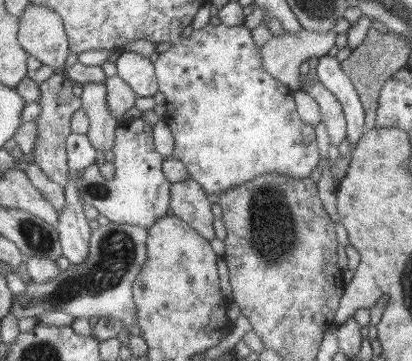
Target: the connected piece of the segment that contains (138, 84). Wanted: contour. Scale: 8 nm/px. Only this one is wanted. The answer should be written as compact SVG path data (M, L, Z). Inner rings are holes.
M121 52L116 61L118 75L138 97L153 96L158 91L158 80L151 60L136 52Z

